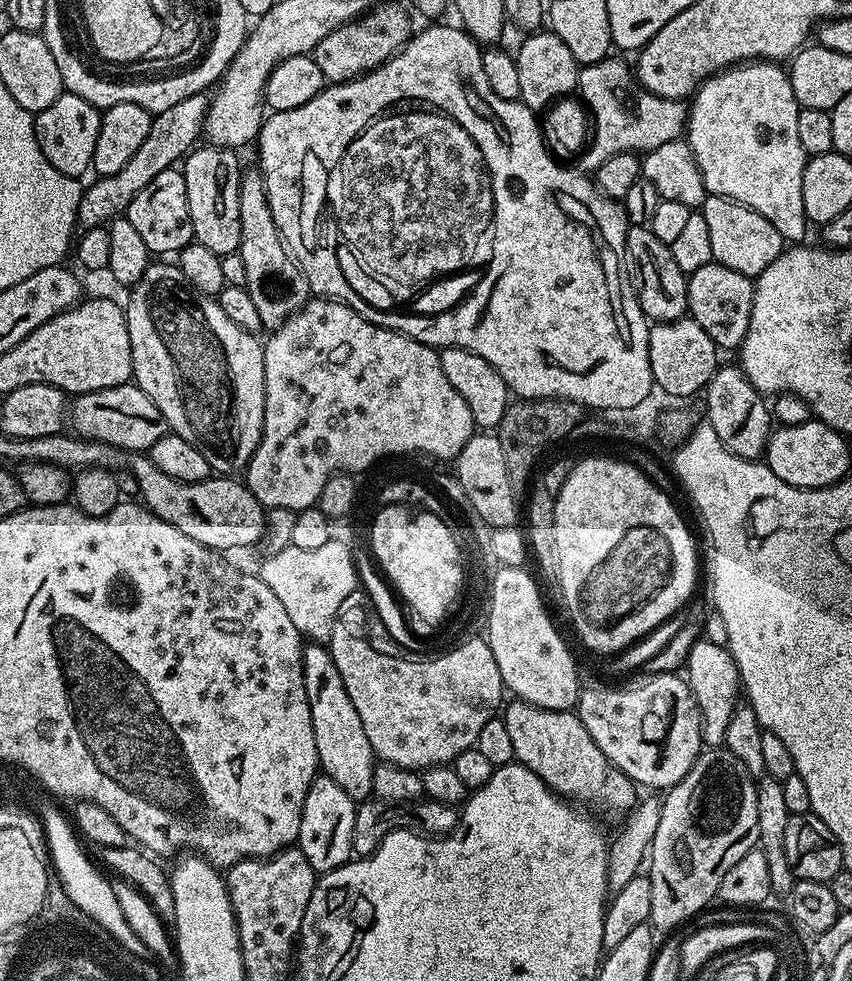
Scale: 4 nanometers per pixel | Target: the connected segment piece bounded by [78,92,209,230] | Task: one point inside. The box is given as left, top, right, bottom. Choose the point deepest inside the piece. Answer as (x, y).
(173, 133)

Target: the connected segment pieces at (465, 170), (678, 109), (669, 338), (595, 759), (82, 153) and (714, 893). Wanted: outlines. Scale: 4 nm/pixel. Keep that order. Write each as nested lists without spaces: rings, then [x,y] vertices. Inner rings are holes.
[[[424,110],[428,112],[396,112],[385,114],[364,136],[364,140],[356,140],[352,144],[352,152],[344,156],[340,165],[331,169],[328,173],[328,198],[327,207],[332,208],[336,215],[336,224],[340,227],[340,232],[344,235],[344,240],[349,244],[351,255],[358,258],[358,261],[378,279],[385,280],[388,284],[400,288],[414,288],[413,290],[423,289],[434,280],[441,277],[450,276],[453,268],[458,268],[462,264],[476,263],[477,260],[485,260],[490,255],[492,247],[492,211],[494,210],[494,198],[492,196],[492,179],[488,173],[488,167],[484,164],[482,152],[475,142],[454,122],[454,118],[444,115],[439,110]]]
[[[612,59],[585,64],[578,72],[578,96],[594,125],[590,143],[578,156],[579,167],[588,174],[595,173],[596,168],[602,166],[606,158],[614,158],[614,154],[643,154],[665,142],[681,139],[686,132],[688,108],[685,101],[650,94],[634,79],[633,69],[629,65],[627,68],[622,61]]]
[[[683,318],[665,324],[653,323],[648,329],[648,349],[650,350],[650,370],[652,383],[668,396],[696,396],[707,389],[716,373],[718,349],[716,344],[691,318]]]
[[[513,699],[511,703],[509,708],[507,705],[503,709],[502,718],[514,745],[516,760],[538,774],[538,778],[542,778],[547,788],[557,796],[581,805],[593,804],[604,812],[620,814],[627,813],[636,803],[637,785],[626,773],[619,772],[602,754],[602,750],[598,750],[594,738],[590,738],[575,711],[546,710],[518,699]]]
[[[65,90],[61,91],[57,100],[50,102],[50,106],[46,106],[46,110],[35,113],[38,146],[42,146],[42,154],[50,158],[50,166],[54,166],[54,170],[80,178],[84,171],[87,173],[91,169],[101,115],[102,112],[85,99]]]
[[[723,746],[718,748],[705,747],[699,758],[694,762],[694,766],[690,766],[690,774],[686,774],[686,778],[682,778],[682,782],[675,784],[673,788],[667,789],[663,793],[662,803],[660,806],[660,817],[658,818],[658,830],[654,834],[654,842],[652,850],[646,860],[646,874],[650,878],[650,921],[651,927],[657,933],[672,932],[679,924],[687,922],[691,916],[696,916],[711,900],[717,899],[720,891],[720,883],[726,874],[726,870],[730,870],[730,866],[734,866],[734,862],[738,862],[738,858],[742,858],[742,854],[746,854],[751,848],[757,847],[758,844],[758,798],[756,797],[757,781],[746,770],[746,766],[742,766],[742,762],[738,762],[738,758],[734,758],[734,754],[730,754],[730,750]]]

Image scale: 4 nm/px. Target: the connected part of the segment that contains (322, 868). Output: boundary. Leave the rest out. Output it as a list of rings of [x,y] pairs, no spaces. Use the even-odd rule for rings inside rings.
[[[320,774],[312,781],[306,802],[302,806],[302,822],[298,826],[296,844],[309,866],[317,874],[332,872],[353,859],[352,839],[357,801],[352,799],[334,778]]]

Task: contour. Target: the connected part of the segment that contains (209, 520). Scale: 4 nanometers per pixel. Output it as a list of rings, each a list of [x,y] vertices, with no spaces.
[[[136,454],[131,457],[130,471],[140,487],[139,499],[149,512],[158,518],[170,522],[182,534],[194,538],[207,548],[215,548],[221,554],[231,553],[231,548],[248,548],[265,539],[266,509],[260,505],[258,498],[248,488],[247,483],[229,478],[224,474],[216,474],[202,482],[182,482],[178,478],[170,478],[170,474],[162,474],[158,466],[154,466],[151,455]]]

